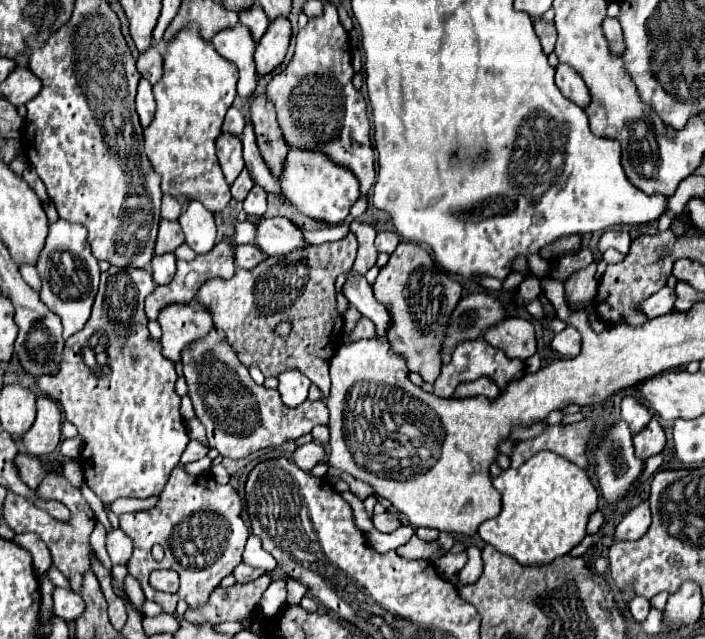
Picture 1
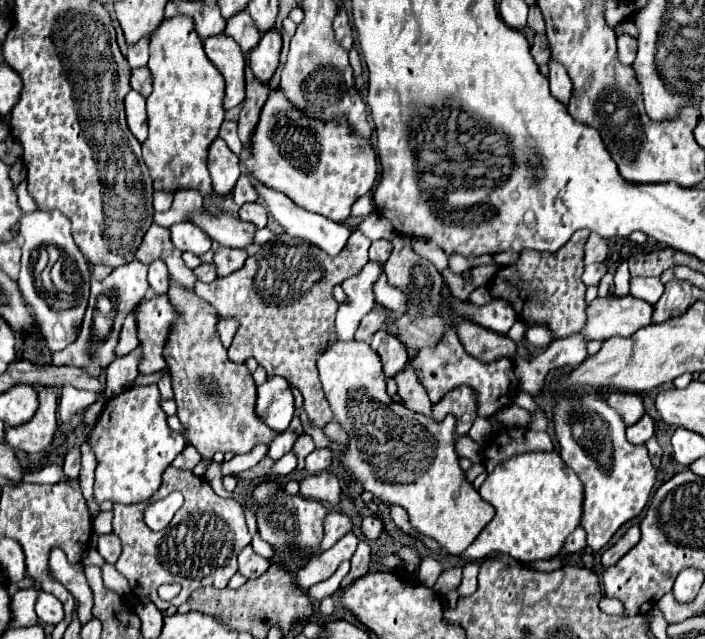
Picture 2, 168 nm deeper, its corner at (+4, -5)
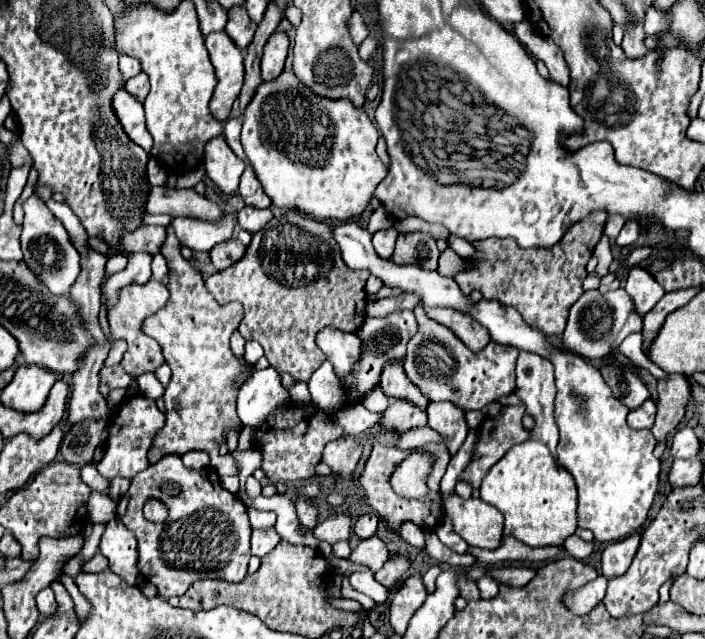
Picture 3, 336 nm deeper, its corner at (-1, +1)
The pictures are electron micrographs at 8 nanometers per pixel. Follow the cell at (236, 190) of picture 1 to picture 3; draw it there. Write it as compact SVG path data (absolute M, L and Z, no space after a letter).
M247 163L243 175L241 175L241 185L239 185L239 195L243 197L243 201L247 205L253 205L253 207L269 207L271 205L271 199L267 197L267 193L263 193L263 187L259 185L257 177L255 177L255 171L251 169L251 165Z

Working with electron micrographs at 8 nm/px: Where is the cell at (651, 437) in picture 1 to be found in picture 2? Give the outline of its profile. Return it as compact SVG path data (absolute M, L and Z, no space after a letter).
M648 413L642 415L642 419L638 423L630 425L626 429L626 437L634 445L644 445L652 435L654 435L654 421L652 421L652 417Z

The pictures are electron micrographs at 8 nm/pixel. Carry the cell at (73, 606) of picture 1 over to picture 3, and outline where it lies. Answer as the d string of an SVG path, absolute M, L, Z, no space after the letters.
M47 587L47 589L43 589L43 591L37 593L37 607L39 607L41 615L45 615L45 617L55 615L57 605L55 605L55 595L53 595L51 587Z

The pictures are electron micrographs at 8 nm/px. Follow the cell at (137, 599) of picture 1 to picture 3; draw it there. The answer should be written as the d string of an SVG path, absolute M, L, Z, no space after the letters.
M97 553L91 561L83 565L83 571L103 571L103 569L109 569L109 563L107 563L107 557L103 557L101 553Z

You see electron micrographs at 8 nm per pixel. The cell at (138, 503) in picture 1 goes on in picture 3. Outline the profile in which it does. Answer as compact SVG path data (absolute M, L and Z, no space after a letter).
M93 491L89 497L89 519L91 523L107 523L115 519L115 503L99 491Z

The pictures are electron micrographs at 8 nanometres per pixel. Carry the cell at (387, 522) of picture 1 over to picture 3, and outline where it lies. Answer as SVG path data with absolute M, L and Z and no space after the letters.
M365 513L365 515L361 515L361 517L357 519L353 531L355 531L357 537L361 537L361 539L369 539L369 537L375 535L377 525L379 525L379 517L377 517L375 513Z

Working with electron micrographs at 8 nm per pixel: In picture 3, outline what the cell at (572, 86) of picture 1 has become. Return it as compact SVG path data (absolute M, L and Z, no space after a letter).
M521 21L519 25L515 25L515 35L535 59L541 59L547 65L555 83L563 87L569 85L569 67L563 59L561 49L549 37L545 39L543 35L539 35L529 21Z

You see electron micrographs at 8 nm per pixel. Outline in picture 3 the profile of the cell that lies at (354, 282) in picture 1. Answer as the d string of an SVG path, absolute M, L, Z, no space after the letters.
M387 361L387 365L383 367L379 385L387 393L387 397L411 399L411 403L419 405L421 409L425 409L429 403L429 399L423 397L423 393L409 381L409 377L403 369L403 361Z

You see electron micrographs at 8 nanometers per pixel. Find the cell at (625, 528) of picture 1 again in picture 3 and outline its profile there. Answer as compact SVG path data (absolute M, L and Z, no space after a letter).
M633 533L629 537L625 537L625 539L617 541L617 543L609 543L605 547L603 557L601 557L601 567L603 567L603 575L607 579L623 575L629 569L631 559L637 553L639 541L641 541L641 535Z

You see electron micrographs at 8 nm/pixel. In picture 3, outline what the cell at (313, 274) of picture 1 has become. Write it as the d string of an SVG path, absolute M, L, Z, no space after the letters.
M287 213L281 219L271 219L267 223L267 229L253 233L251 245L247 247L243 259L223 271L209 275L205 279L205 287L219 303L239 301L243 305L245 317L239 325L239 333L245 341L257 341L265 349L265 357L277 373L289 373L295 381L309 381L313 371L325 361L315 343L315 335L323 327L357 331L359 325L363 325L367 305L367 277L369 273L345 267L339 247L331 237L329 225L319 223L313 217Z

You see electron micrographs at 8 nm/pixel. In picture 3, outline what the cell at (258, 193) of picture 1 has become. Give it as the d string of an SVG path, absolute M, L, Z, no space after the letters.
M243 207L237 215L237 223L241 229L249 231L249 233L257 233L259 229L263 229L269 221L273 219L273 211L267 209L257 209L257 207Z

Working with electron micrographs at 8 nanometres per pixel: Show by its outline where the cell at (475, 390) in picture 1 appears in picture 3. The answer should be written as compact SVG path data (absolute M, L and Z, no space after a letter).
M437 401L437 403L429 403L427 415L429 415L427 425L437 433L441 433L443 437L447 437L447 447L449 453L453 455L461 447L469 431L465 421L465 411L451 401Z

